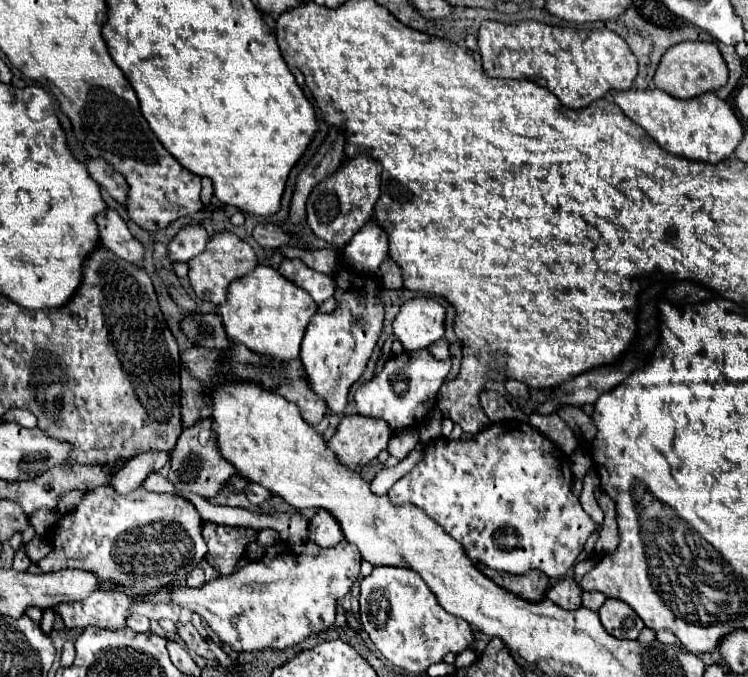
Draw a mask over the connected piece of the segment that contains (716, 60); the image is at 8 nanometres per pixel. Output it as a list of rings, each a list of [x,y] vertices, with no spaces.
[[[681,42],[663,54],[653,80],[659,90],[675,98],[695,98],[703,92],[715,92],[727,84],[727,64],[715,42]]]

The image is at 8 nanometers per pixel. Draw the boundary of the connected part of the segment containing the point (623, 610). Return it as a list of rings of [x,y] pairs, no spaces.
[[[605,600],[605,604],[599,608],[599,618],[603,628],[613,634],[615,638],[627,638],[637,640],[639,632],[643,630],[643,620],[621,600]]]

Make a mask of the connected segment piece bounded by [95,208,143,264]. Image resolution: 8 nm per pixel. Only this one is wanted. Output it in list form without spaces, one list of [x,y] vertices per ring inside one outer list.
[[[107,208],[103,214],[95,216],[95,222],[99,226],[101,242],[111,252],[115,252],[119,258],[123,256],[127,262],[141,264],[143,258],[143,246],[139,240],[135,240],[127,228],[127,224],[121,220],[121,216]]]

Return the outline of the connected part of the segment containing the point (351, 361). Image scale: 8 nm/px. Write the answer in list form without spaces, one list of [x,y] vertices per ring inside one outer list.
[[[341,266],[335,274],[335,282],[335,298],[339,308],[333,314],[317,312],[315,318],[311,318],[311,326],[307,326],[301,346],[301,362],[309,388],[325,400],[329,412],[343,414],[349,388],[363,374],[365,364],[377,344],[383,326],[383,304],[379,302],[381,286],[377,278],[359,278],[359,274],[347,274],[347,270]]]

